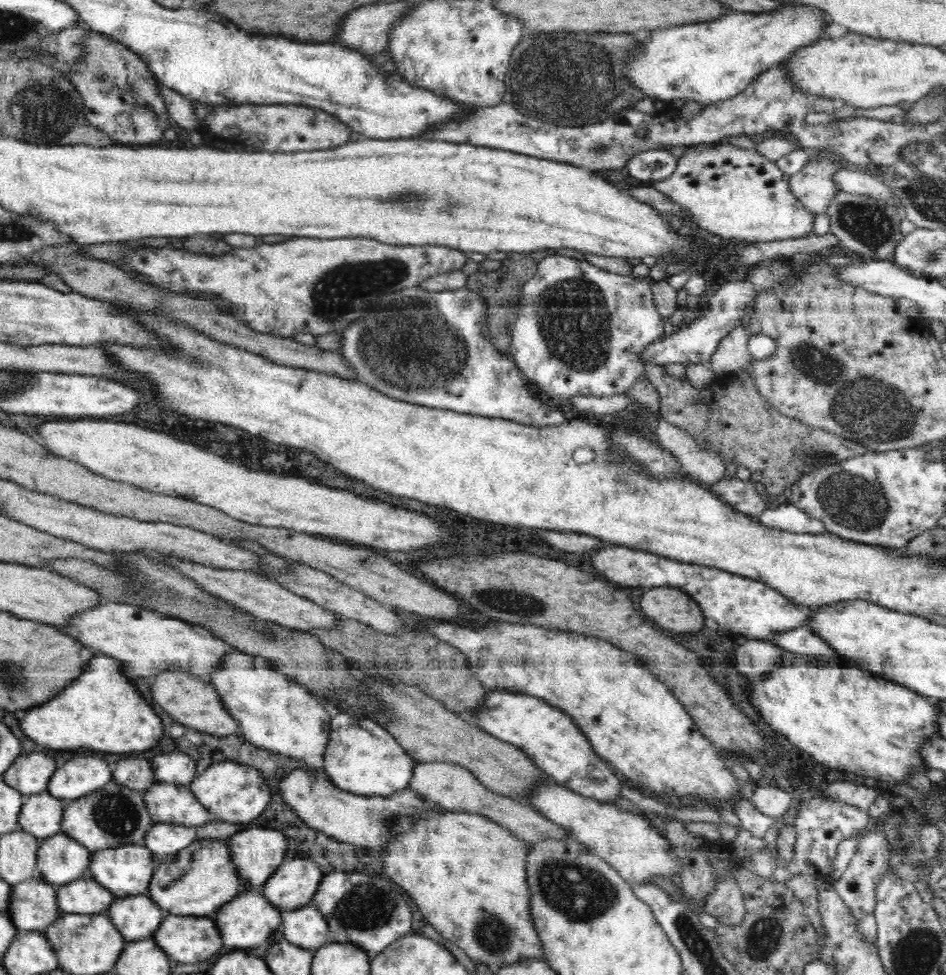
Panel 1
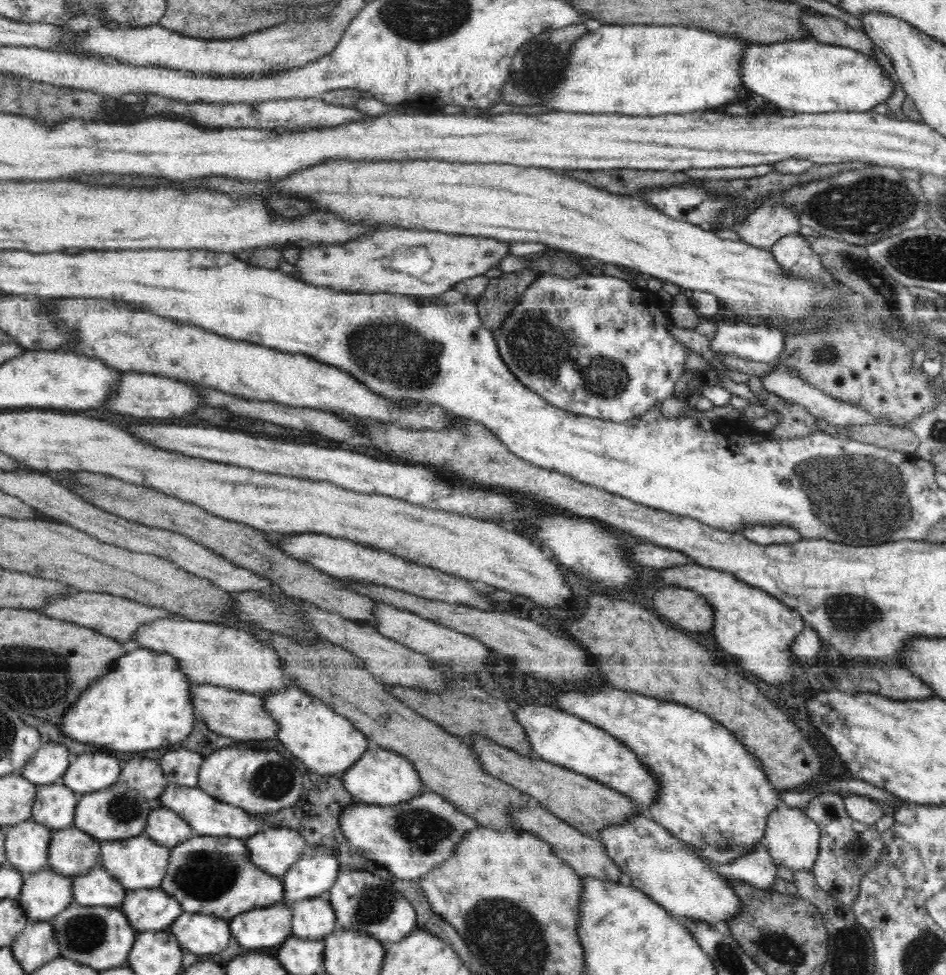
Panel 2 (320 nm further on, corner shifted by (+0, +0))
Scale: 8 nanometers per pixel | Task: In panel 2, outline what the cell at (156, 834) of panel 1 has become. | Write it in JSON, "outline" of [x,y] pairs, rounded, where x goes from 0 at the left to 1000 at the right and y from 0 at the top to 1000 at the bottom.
{"outline":[[[164,825],[156,837],[152,856],[169,867],[182,870],[207,855],[205,850],[182,830]]]}

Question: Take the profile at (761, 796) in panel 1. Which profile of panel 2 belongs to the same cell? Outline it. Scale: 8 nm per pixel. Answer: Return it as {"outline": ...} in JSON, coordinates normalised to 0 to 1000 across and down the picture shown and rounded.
{"outline":[[[830,825],[822,827],[812,839],[808,864],[811,873],[821,887],[828,887],[835,892],[856,892],[865,878],[867,862],[866,848],[853,837],[848,828],[834,828]]]}

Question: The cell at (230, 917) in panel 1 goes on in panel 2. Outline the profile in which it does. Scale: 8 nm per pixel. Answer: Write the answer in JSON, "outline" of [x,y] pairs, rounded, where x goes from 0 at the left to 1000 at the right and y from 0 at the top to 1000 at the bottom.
{"outline":[[[299,925],[283,929],[283,931],[268,931],[247,939],[247,944],[242,944],[245,952],[247,966],[252,966],[258,972],[283,972],[298,968],[300,964],[307,962],[309,958],[309,934]]]}

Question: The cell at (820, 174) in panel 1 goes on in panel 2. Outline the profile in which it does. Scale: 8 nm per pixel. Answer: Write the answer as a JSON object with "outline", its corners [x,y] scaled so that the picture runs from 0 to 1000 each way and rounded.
{"outline":[[[808,206],[793,218],[789,228],[771,235],[780,241],[782,247],[814,257],[825,244],[840,240],[846,234],[839,218],[831,210]]]}

